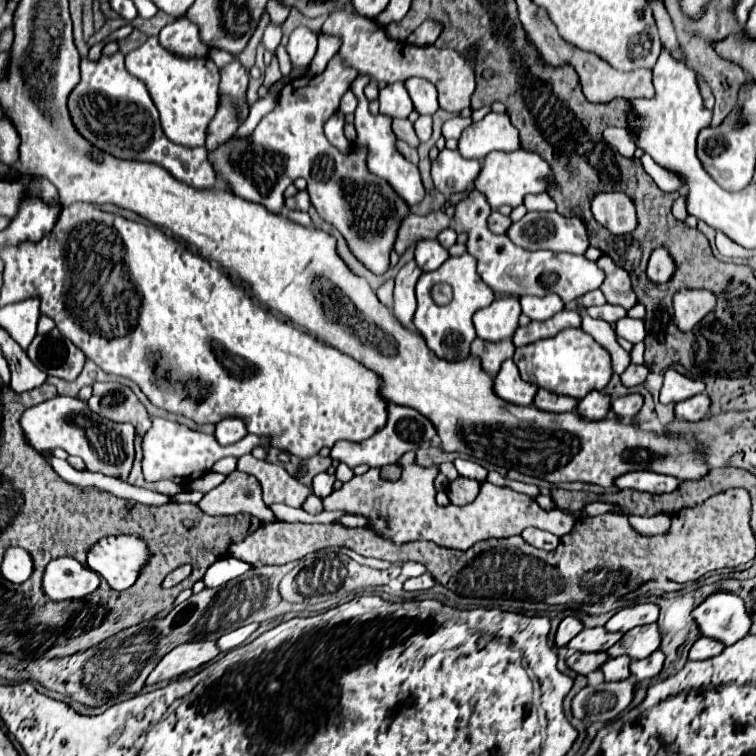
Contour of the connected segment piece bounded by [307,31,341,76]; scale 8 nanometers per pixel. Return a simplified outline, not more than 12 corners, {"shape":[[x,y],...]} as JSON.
{"shape":[[319,33],[308,76],[321,73],[341,47],[339,35]]}

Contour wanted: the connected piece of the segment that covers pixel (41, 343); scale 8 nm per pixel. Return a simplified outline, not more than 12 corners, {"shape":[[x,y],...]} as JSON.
{"shape":[[57,329],[37,335],[27,355],[41,371],[75,381],[83,351]]}

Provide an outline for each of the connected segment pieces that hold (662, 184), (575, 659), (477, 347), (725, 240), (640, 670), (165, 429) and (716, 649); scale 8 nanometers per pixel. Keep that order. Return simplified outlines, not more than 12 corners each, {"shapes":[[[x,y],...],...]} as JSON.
{"shapes":[[[645,154],[640,158],[645,172],[665,192],[683,189],[673,171],[663,169]],[[573,653],[569,669],[589,675],[599,669],[607,653]],[[479,337],[471,343],[471,355],[481,359],[491,377],[501,363],[511,359],[511,339],[491,343]],[[717,231],[715,245],[721,255],[737,257],[737,243]],[[655,651],[631,661],[635,681],[651,679],[661,671],[665,655]],[[153,417],[143,437],[147,483],[185,485],[261,437],[221,447],[215,435]],[[699,637],[691,651],[691,661],[719,655],[725,645],[717,639]]]}

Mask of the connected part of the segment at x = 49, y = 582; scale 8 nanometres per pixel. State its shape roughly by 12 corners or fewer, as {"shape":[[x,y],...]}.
{"shape":[[73,557],[53,559],[43,593],[53,601],[79,599],[101,577]]}

